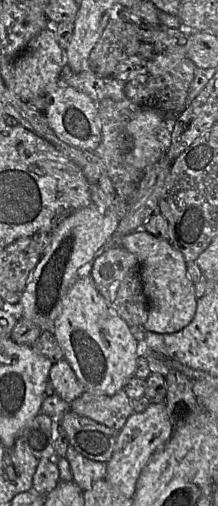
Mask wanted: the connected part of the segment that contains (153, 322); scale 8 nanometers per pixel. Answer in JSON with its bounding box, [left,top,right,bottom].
[119,229,197,333]

